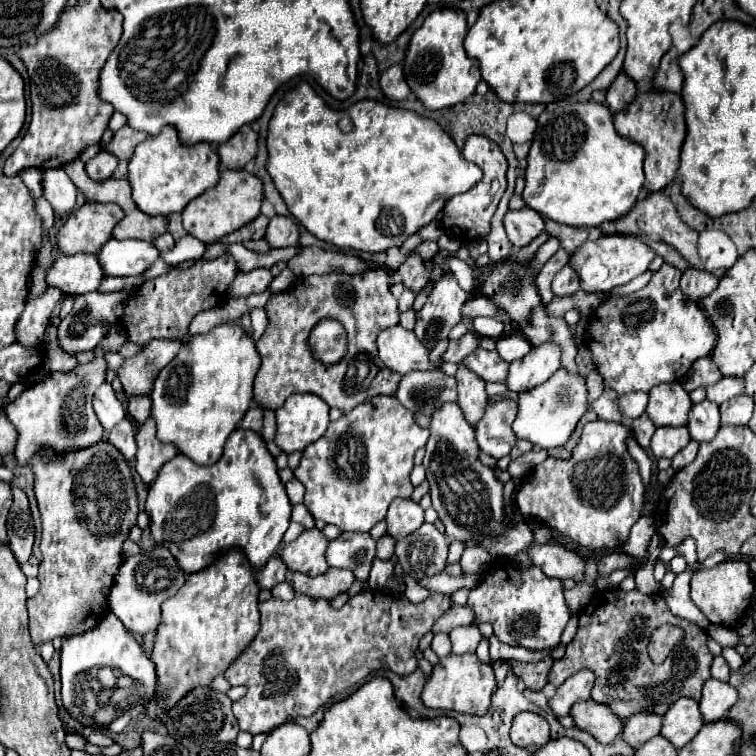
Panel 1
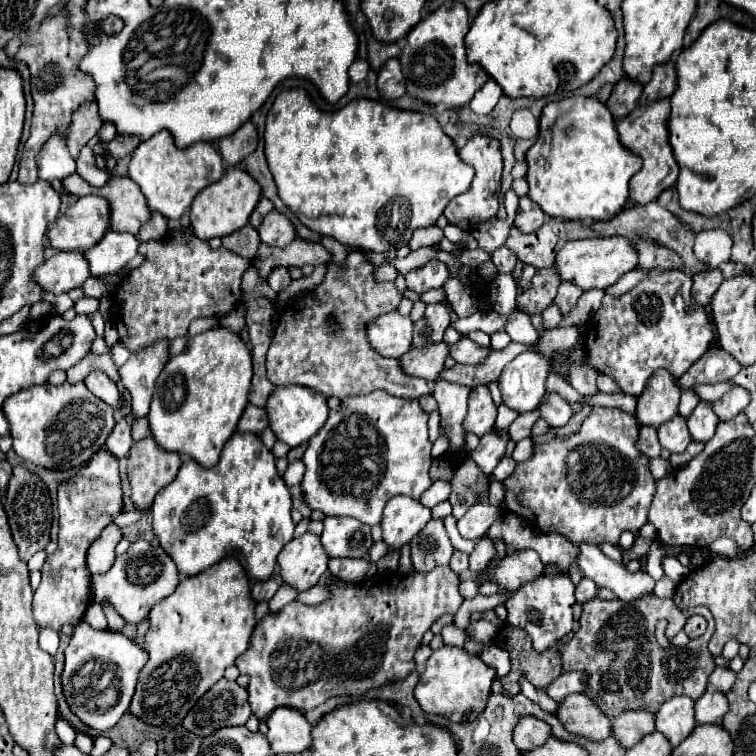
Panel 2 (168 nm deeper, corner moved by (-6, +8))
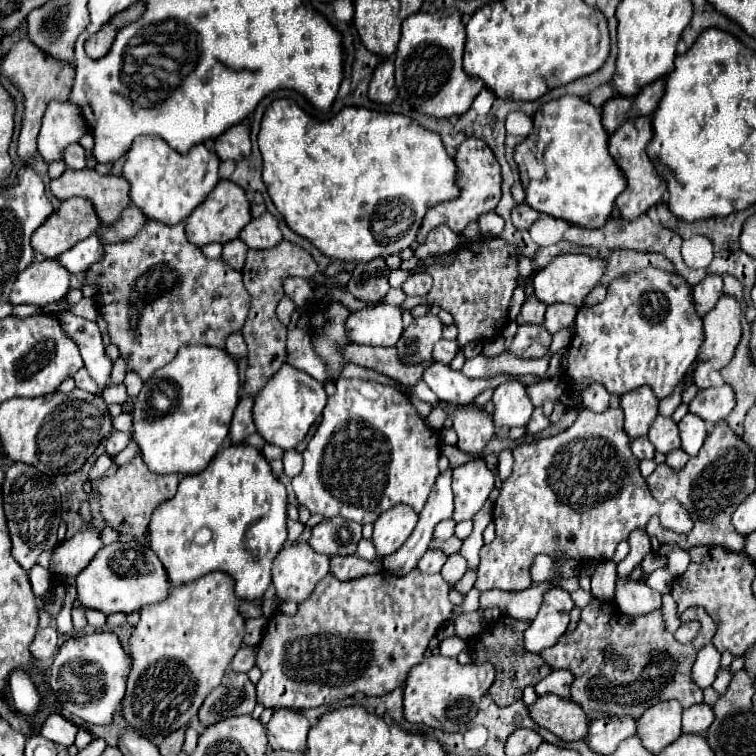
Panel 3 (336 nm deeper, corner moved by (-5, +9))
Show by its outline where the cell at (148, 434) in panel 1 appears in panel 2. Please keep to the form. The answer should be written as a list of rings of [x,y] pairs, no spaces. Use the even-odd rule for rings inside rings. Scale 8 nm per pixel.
[[[154,436],[134,442],[128,456],[128,476],[132,484],[132,500],[140,510],[148,510],[160,488],[170,484],[182,464],[178,452],[160,450]]]

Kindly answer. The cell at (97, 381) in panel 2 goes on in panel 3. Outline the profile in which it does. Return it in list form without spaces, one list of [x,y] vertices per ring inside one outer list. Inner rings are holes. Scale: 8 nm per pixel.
[[[73,313],[59,315],[59,321],[61,321],[61,327],[65,327],[65,333],[69,333],[69,337],[73,337],[73,341],[77,341],[77,347],[85,361],[87,371],[103,389],[109,379],[113,363],[105,355],[105,345],[101,341],[101,331],[99,331],[97,323],[75,317]]]

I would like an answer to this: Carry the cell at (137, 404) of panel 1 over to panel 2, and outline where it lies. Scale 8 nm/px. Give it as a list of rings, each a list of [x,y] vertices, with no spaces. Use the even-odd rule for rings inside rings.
[[[138,418],[138,422],[132,424],[132,438],[134,440],[142,440],[150,434],[150,424],[148,424],[148,418]]]

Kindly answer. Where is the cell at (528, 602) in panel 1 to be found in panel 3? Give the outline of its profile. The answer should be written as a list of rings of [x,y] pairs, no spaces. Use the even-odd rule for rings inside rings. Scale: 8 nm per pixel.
[[[559,587],[545,593],[537,617],[525,631],[525,649],[529,653],[541,653],[543,649],[555,645],[567,631],[569,613],[573,607],[571,595]]]

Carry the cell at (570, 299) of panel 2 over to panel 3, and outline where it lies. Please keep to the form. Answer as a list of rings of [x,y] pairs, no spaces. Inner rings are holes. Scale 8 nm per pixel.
[[[563,303],[551,305],[545,311],[545,323],[543,323],[543,327],[553,335],[559,329],[571,327],[573,321],[575,321],[575,315],[577,315],[577,307],[575,305],[563,305]]]

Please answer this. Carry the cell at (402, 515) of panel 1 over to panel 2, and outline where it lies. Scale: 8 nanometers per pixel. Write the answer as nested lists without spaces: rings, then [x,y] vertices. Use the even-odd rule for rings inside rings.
[[[394,496],[384,508],[382,518],[384,542],[392,550],[396,550],[402,544],[408,544],[430,520],[432,520],[430,508],[420,504],[420,500]]]

